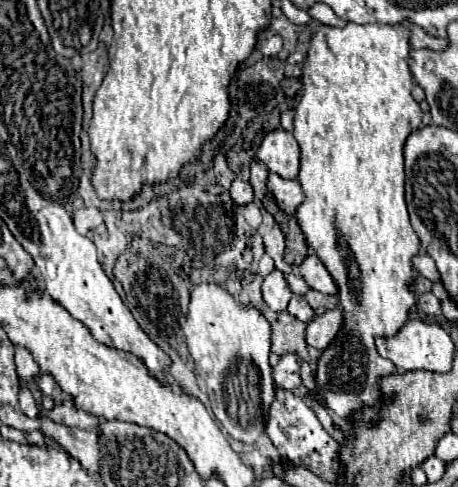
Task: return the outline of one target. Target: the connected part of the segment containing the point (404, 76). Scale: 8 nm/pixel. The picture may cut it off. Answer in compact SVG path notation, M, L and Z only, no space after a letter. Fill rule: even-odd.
M349 22L345 28L331 28L331 26L321 26L313 38L311 38L311 48L307 52L307 62L303 66L303 96L299 100L299 104L295 106L295 130L293 136L297 138L299 146L301 146L301 170L299 170L299 182L303 186L305 192L305 200L303 204L295 210L295 218L305 234L307 244L315 250L315 254L321 258L321 262L325 264L327 272L333 276L337 290L339 290L339 304L343 310L343 324L339 328L339 334L335 338L335 352L333 352L333 342L321 352L319 362L317 362L317 374L315 374L315 390L311 392L311 396L319 402L323 402L329 410L333 410L339 418L351 420L359 410L363 408L381 408L383 404L383 394L379 388L379 382L383 376L389 374L397 374L397 368L391 360L381 358L377 348L375 348L375 338L389 338L395 336L401 326L407 322L411 308L415 306L417 298L413 292L413 280L417 276L411 260L419 254L419 238L415 234L415 230L411 228L409 222L409 214L407 214L407 202L405 202L405 168L403 168L403 146L405 140L411 132L419 130L421 126L421 108L419 104L413 100L411 96L411 88L413 88L413 76L411 70L407 66L407 58L409 58L409 36L411 32L405 26L391 26L391 24L353 24Z

